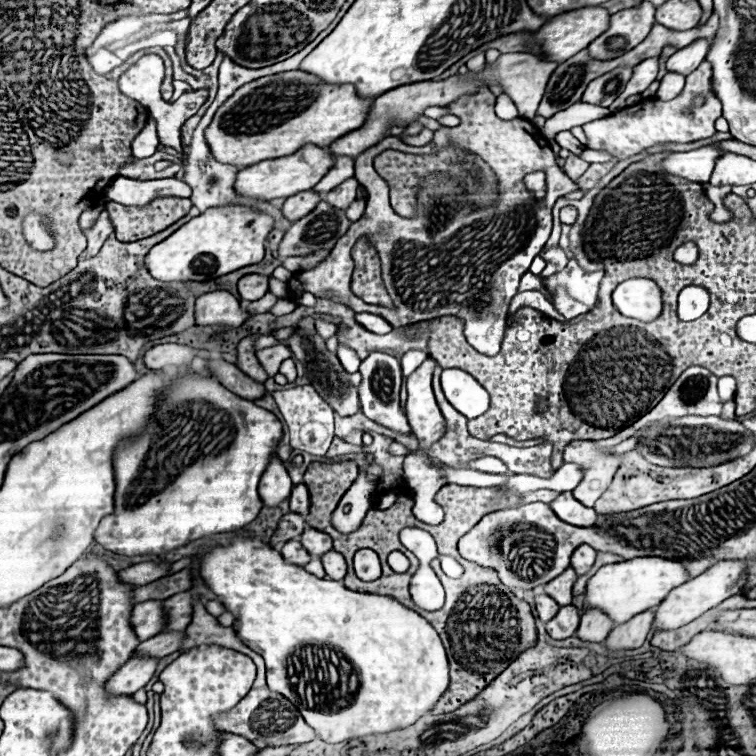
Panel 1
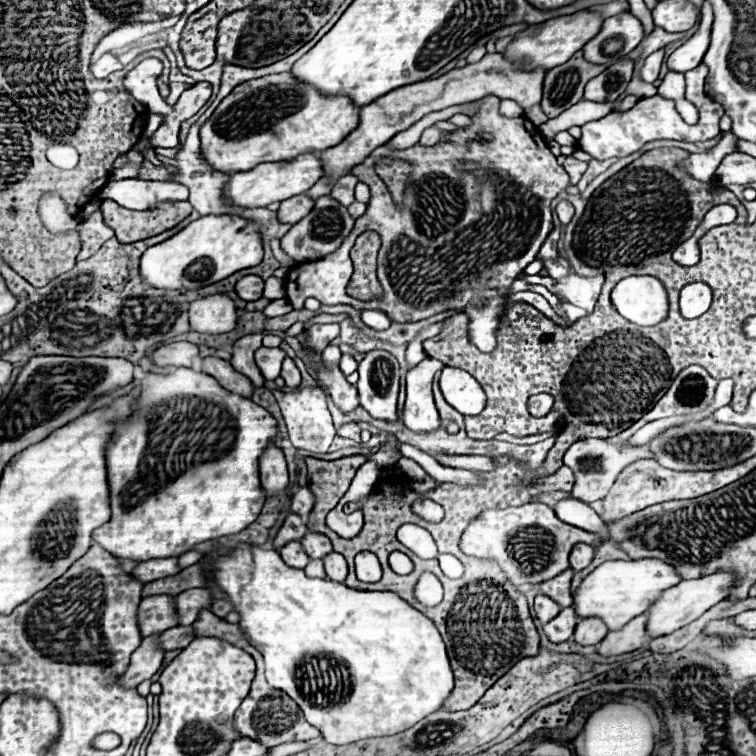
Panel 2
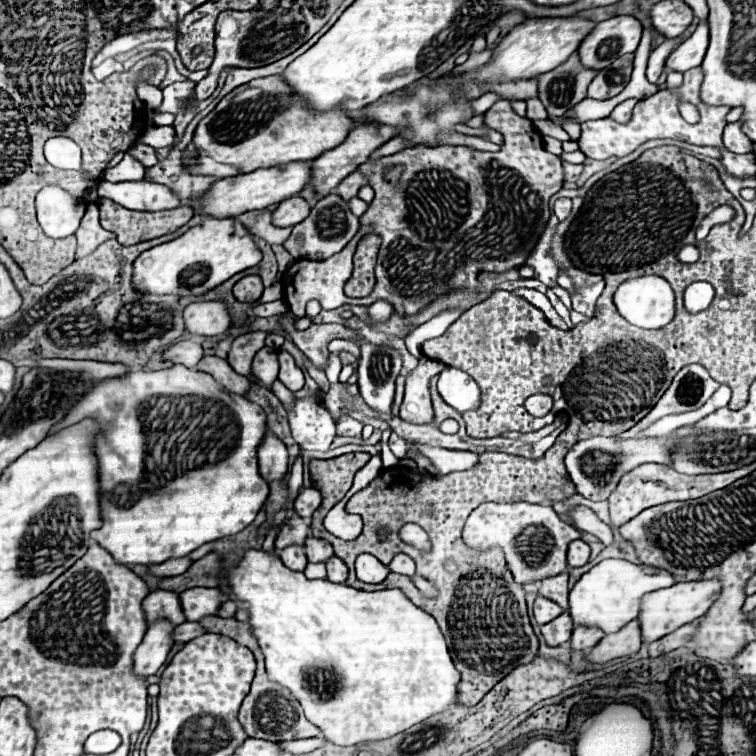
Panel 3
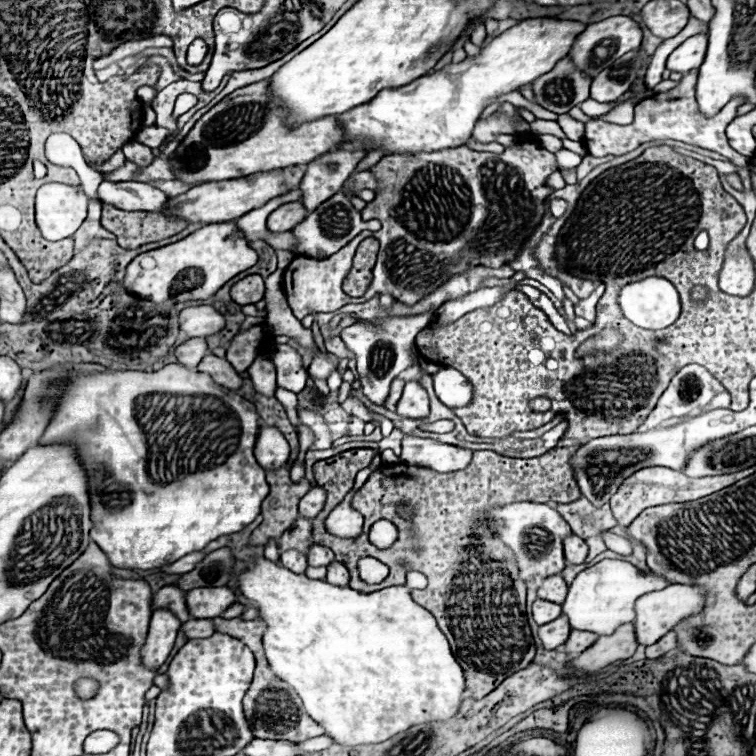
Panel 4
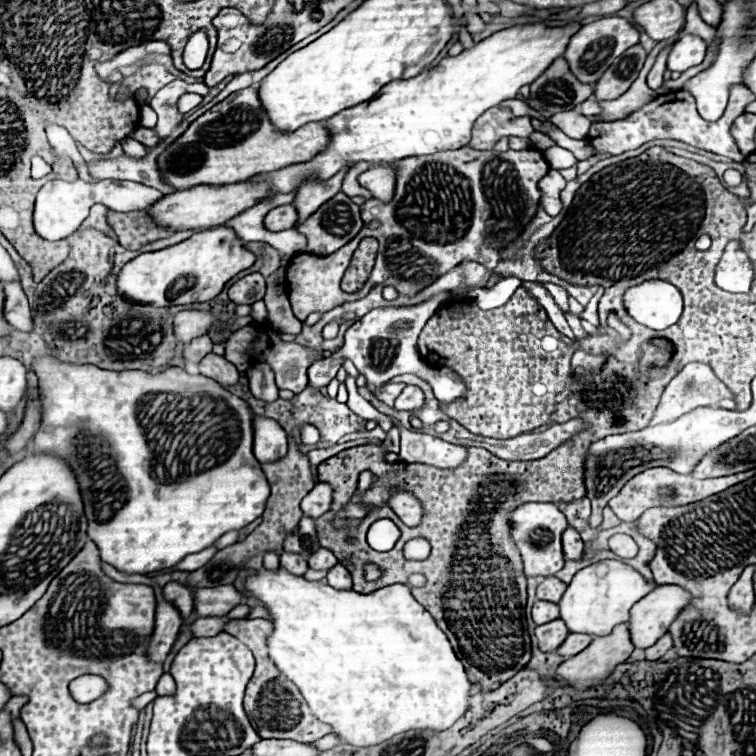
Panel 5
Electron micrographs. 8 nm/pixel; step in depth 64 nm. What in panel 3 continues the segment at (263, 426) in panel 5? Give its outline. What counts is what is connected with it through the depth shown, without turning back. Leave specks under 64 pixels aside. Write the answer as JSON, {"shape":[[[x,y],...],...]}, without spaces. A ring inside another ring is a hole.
{"shape":[[[266,430],[264,440],[258,446],[258,464],[266,482],[280,480],[286,476],[286,468],[288,468],[286,444],[270,430]]]}

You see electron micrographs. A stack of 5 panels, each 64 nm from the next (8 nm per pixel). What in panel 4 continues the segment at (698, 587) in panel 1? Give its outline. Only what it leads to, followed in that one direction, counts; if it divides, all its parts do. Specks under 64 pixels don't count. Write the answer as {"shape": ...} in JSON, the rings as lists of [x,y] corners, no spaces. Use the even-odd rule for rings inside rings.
{"shape":[[[670,584],[662,590],[650,592],[640,596],[640,600],[636,600],[634,612],[634,634],[636,634],[636,642],[642,646],[652,646],[656,644],[656,640],[660,640],[664,634],[668,634],[678,622],[682,622],[684,618],[702,612],[704,608],[704,590],[696,588],[696,586],[684,586],[684,584]]]}

